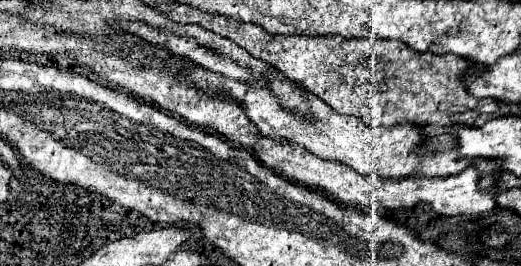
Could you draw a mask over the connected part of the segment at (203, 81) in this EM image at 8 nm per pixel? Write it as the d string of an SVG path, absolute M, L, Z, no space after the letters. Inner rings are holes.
M187 66L181 74L181 80L189 80L197 88L205 92L217 92L225 94L229 98L235 98L241 102L241 108L245 108L245 114L249 120L259 128L259 132L265 132L265 136L275 140L293 140L293 144L301 144L309 152L327 158L327 160L341 160L343 164L351 166L353 170L361 174L381 174L389 178L405 178L405 176L445 176L445 174L459 174L469 164L475 164L481 172L481 186L493 188L493 176L491 170L499 168L497 160L459 160L457 158L457 144L451 136L437 136L425 140L421 136L421 130L415 124L397 124L391 128L369 128L355 116L343 116L337 114L329 104L319 100L317 96L309 94L305 88L305 96L309 100L313 116L309 120L293 116L293 112L285 112L285 108L277 108L277 100L269 96L269 90L265 84L261 88L249 88L249 84L241 84L239 80L225 78L221 74L215 74L211 70L199 68L199 66Z

